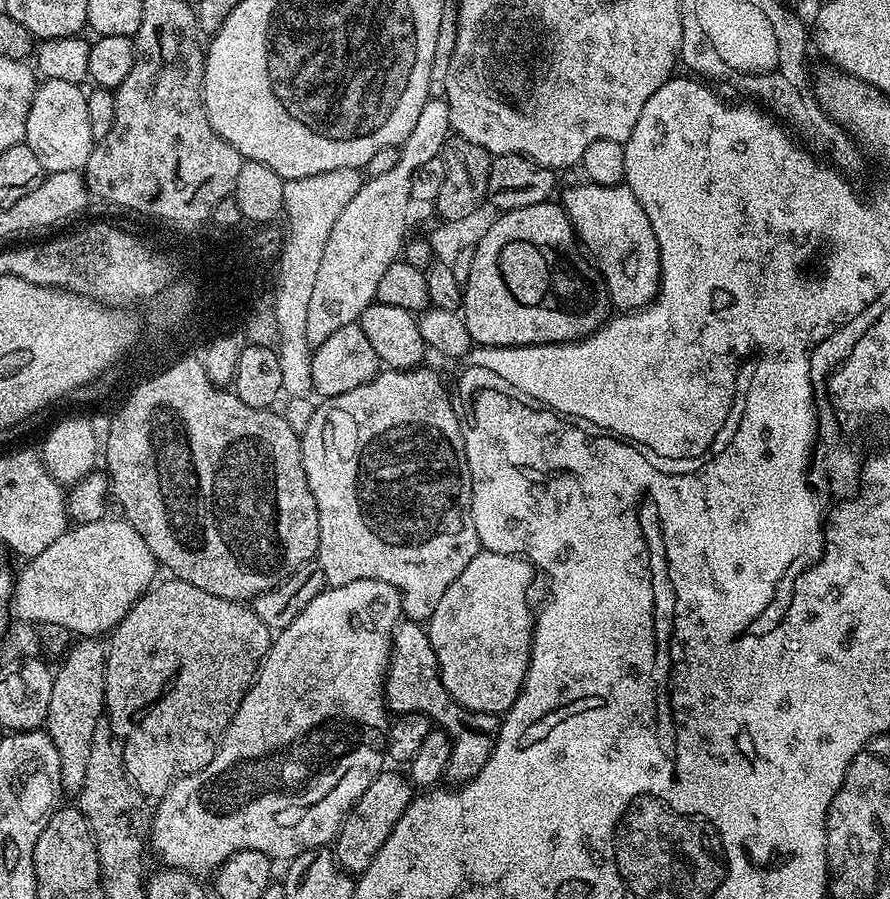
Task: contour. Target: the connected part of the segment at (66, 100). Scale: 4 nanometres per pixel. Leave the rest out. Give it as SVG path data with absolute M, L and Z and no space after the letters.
M44 80L36 89L26 118L24 138L30 150L38 154L38 162L45 173L80 172L87 165L94 147L94 121L88 117L88 100L84 97L84 90L79 84L53 80Z

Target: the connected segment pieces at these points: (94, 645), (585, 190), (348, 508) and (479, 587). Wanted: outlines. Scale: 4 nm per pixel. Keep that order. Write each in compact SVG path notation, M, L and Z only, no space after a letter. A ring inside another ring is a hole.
M80 638L67 649L64 665L55 669L52 677L52 697L46 721L46 731L52 737L60 755L60 783L72 794L79 793L86 778L86 762L90 758L90 746L94 730L105 715L104 661L106 648L96 638Z
M583 183L566 189L564 200L562 199L562 210L568 215L573 233L578 237L579 243L585 244L589 254L596 259L596 264L604 275L602 284L608 290L609 301L615 307L617 304L620 307L617 309L624 314L647 308L660 290L660 251L654 238L654 230L650 226L650 218L646 218L646 210L642 210L632 189L623 183L616 185Z
M424 367L384 370L354 390L327 397L323 402L316 404L314 414L310 418L310 426L306 426L306 430L300 436L302 462L304 469L308 471L308 485L318 506L318 550L315 559L322 566L324 579L330 582L331 587L346 586L350 582L359 580L381 580L395 588L407 589L407 584L418 583L423 578L424 571L434 565L434 554L426 552L424 544L432 544L432 540L437 538L444 540L444 536L464 536L464 532L476 532L472 521L468 466L464 462L464 451L459 442L462 420L456 417L456 412L452 409L452 404L448 401L439 378L430 369ZM400 548L404 548L404 564L400 564Z
M481 550L476 553L476 557L460 571L458 578L454 578L452 584L447 585L443 589L444 592L440 596L440 601L431 609L432 621L426 624L426 633L430 638L430 642L436 651L438 658L438 666L440 667L440 677L446 686L449 697L454 701L457 700L462 707L468 708L469 713L474 712L490 712L493 714L503 714L507 712L510 706L514 706L516 696L520 693L520 687L524 684L524 676L528 673L528 660L532 657L532 626L534 623L534 607L528 601L528 591L532 588L532 575L534 569L528 560L522 556L511 556L510 554L502 554L501 552L489 552Z

